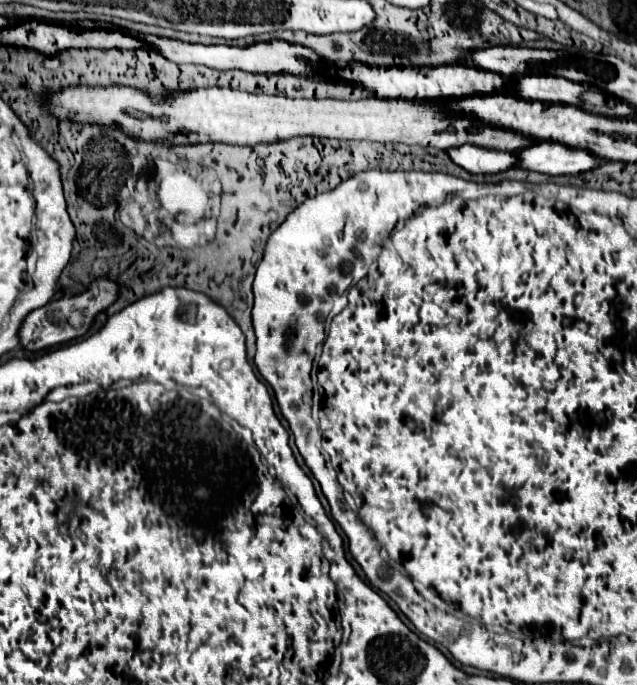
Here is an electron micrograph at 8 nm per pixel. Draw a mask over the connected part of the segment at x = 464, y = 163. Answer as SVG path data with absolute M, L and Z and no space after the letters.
M464 144L464 148L452 148L448 150L448 156L462 166L464 170L472 174L492 174L492 172L504 172L516 162L512 160L512 154L508 152L492 152L486 148L476 148Z

